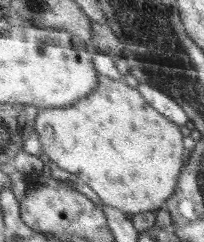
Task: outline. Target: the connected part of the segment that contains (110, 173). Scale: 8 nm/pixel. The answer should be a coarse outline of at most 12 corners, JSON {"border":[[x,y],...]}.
{"border":[[123,79],[40,110],[47,161],[127,216],[175,194],[180,128]]}

